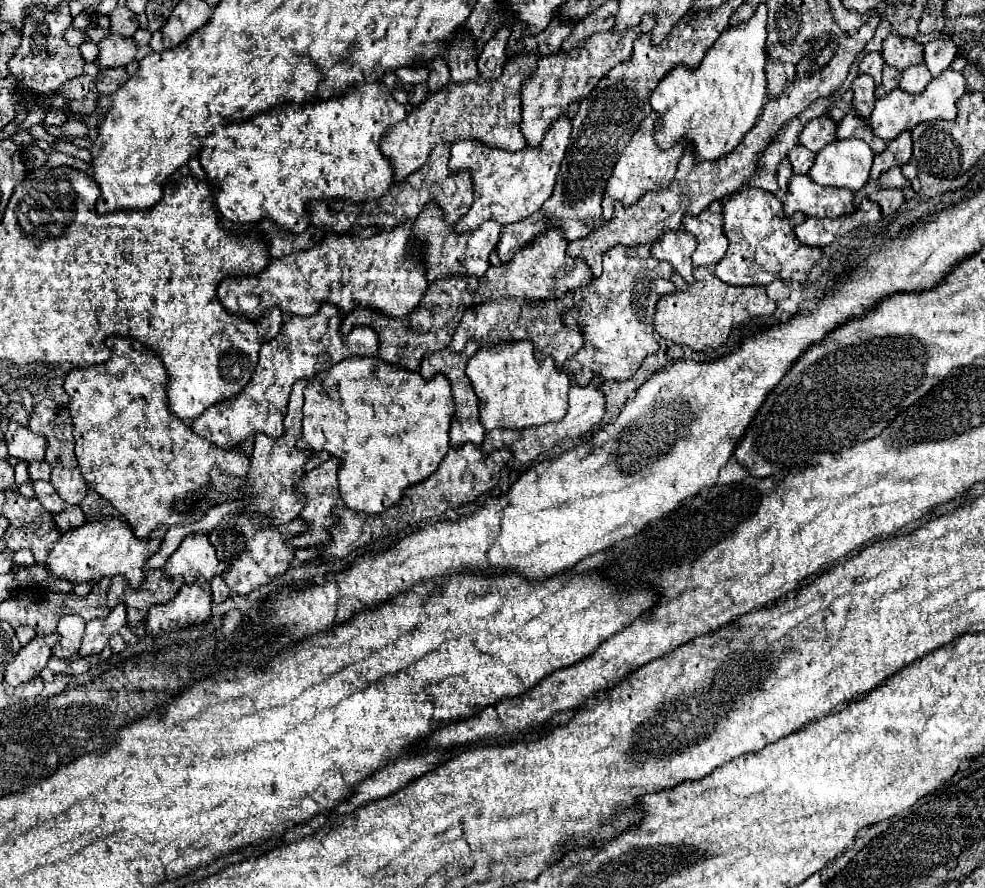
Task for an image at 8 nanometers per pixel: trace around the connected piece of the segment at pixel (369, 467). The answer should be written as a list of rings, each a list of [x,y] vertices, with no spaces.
[[[355,357],[321,371],[305,387],[303,431],[297,439],[299,451],[327,451],[341,461],[339,465],[339,493],[351,511],[383,513],[393,507],[403,491],[427,479],[449,449],[451,423],[451,385],[443,375],[425,381],[419,373],[391,367],[379,357]]]

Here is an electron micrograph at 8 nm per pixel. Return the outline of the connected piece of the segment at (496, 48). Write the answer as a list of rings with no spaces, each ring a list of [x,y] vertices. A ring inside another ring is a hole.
[[[501,27],[501,31],[497,31],[481,49],[479,59],[477,59],[477,67],[479,67],[479,75],[483,75],[485,79],[493,79],[499,77],[503,71],[503,63],[505,63],[505,45],[509,39],[509,27]]]

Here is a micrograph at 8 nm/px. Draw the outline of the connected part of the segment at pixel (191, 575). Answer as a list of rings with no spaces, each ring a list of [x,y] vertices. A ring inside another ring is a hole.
[[[191,533],[183,539],[179,549],[167,559],[163,571],[169,579],[181,575],[187,585],[193,585],[199,577],[211,581],[215,575],[221,575],[225,567],[223,563],[219,563],[215,547],[209,543],[207,535]]]

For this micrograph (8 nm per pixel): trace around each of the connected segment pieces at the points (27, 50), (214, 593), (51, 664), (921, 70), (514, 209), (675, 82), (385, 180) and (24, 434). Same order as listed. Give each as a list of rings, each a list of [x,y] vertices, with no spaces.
[[[63,1],[55,11],[31,11],[23,25],[23,41],[9,59],[9,73],[17,81],[19,91],[29,95],[51,95],[61,89],[63,83],[81,77],[85,59],[79,57],[79,49],[65,43],[65,31],[71,27],[71,13]]]
[[[215,577],[211,581],[211,597],[213,597],[213,603],[223,603],[227,597],[229,597],[229,587],[223,583],[221,577]]]
[[[52,656],[48,663],[47,667],[51,670],[54,674],[63,673],[70,675],[71,674],[71,667],[70,663],[67,660],[59,659],[58,657]]]
[[[913,65],[907,71],[903,71],[903,79],[899,83],[899,89],[907,91],[907,93],[923,93],[925,87],[933,81],[931,71],[927,69],[927,65]]]
[[[559,119],[551,131],[547,131],[543,143],[535,149],[523,149],[519,153],[491,151],[491,147],[479,147],[479,143],[453,143],[449,157],[449,171],[469,171],[473,181],[473,203],[467,215],[455,223],[455,233],[467,233],[477,229],[483,221],[497,221],[501,225],[517,223],[533,215],[551,197],[559,163],[565,157],[567,139],[571,133],[571,121]]]
[[[759,5],[747,23],[723,31],[697,69],[675,67],[657,85],[649,103],[657,113],[655,143],[661,151],[671,149],[685,139],[693,145],[697,161],[717,161],[743,141],[767,103],[767,81],[763,71],[767,61],[765,21],[767,7]]]
[[[379,83],[365,85],[359,91],[311,105],[283,105],[263,115],[233,123],[203,137],[199,163],[215,193],[217,211],[231,223],[257,223],[271,219],[293,233],[303,233],[307,223],[309,201],[343,199],[349,203],[367,203],[379,199],[391,187],[391,163],[379,151],[381,137],[395,123],[403,121],[405,107],[399,105]]]
[[[11,421],[5,431],[5,445],[9,457],[31,463],[31,461],[41,461],[45,457],[47,441],[41,435],[35,435],[29,427]]]

